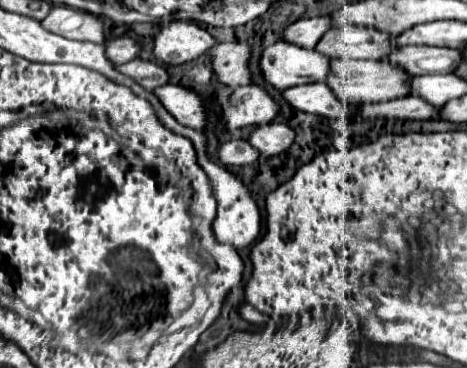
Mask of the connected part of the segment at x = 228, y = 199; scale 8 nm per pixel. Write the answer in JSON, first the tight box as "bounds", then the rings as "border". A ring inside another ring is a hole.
{"bounds":[103,74,261,250],"border":[[[103,74],[103,76],[109,78],[109,80],[113,80],[115,84],[121,84],[121,86],[131,88],[133,94],[145,98],[145,100],[153,106],[153,110],[159,114],[159,122],[163,122],[163,126],[167,126],[169,130],[175,130],[175,134],[183,134],[185,138],[191,140],[191,144],[195,146],[195,152],[197,152],[197,162],[199,162],[199,166],[203,168],[203,172],[207,174],[209,184],[211,184],[211,190],[213,190],[213,196],[215,196],[215,200],[217,200],[217,216],[215,216],[215,220],[213,220],[213,234],[215,234],[215,240],[217,240],[217,242],[223,242],[223,244],[229,244],[229,246],[235,246],[237,250],[243,250],[243,248],[249,246],[253,240],[257,240],[259,230],[261,230],[261,214],[259,214],[259,208],[257,208],[253,196],[249,194],[249,190],[243,186],[243,182],[241,182],[235,174],[227,172],[223,166],[219,166],[219,164],[215,164],[213,160],[209,160],[207,148],[203,150],[203,142],[207,142],[205,136],[203,136],[199,130],[185,128],[185,126],[181,126],[179,122],[175,122],[175,118],[161,106],[161,102],[159,102],[149,90],[141,88],[139,84],[135,84],[131,78],[127,78],[127,76],[123,76],[123,74]]]}

